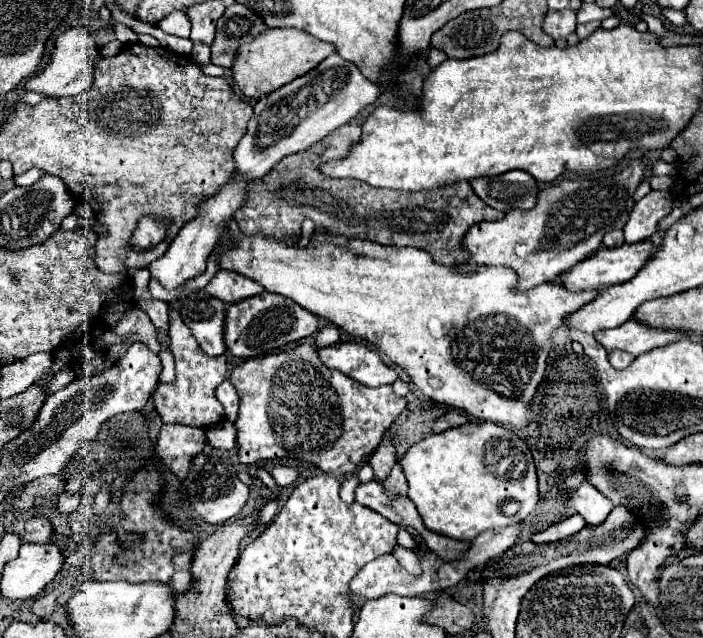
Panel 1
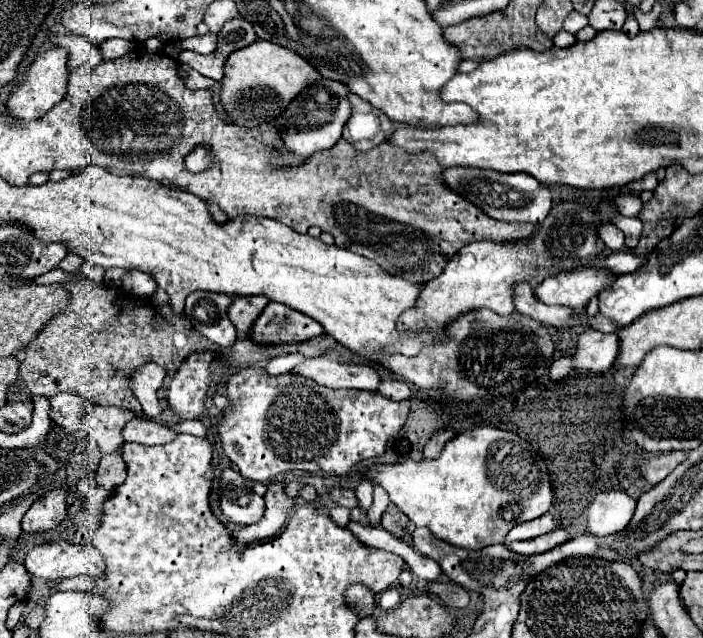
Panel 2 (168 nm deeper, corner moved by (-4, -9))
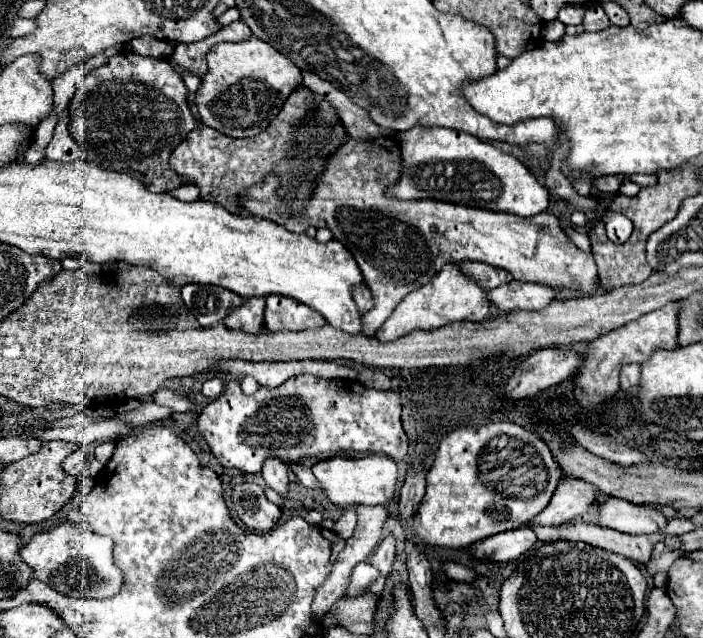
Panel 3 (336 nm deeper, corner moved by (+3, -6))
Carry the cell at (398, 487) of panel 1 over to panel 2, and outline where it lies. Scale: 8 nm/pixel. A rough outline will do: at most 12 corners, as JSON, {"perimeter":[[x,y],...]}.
{"perimeter":[[394,505],[382,515],[382,525],[392,535],[412,535],[412,521]]}

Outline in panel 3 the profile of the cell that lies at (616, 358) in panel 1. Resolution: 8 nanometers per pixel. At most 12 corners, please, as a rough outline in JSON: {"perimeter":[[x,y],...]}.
{"perimeter":[[627,364],[621,370],[621,388],[639,384],[641,366]]}

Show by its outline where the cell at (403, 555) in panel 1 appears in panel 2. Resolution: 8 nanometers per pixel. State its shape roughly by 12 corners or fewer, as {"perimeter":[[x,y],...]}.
{"perimeter":[[428,583],[448,607],[466,607],[468,591],[456,583]]}

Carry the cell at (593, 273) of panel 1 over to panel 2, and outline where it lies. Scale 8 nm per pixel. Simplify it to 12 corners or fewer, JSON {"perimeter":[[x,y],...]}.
{"perimeter":[[582,267],[544,279],[534,295],[582,311],[616,277]]}

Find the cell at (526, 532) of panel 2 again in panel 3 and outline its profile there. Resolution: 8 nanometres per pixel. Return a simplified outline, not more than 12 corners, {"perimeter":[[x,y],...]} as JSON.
{"perimeter":[[577,478],[557,486],[533,524],[559,526],[593,506],[597,488]]}

